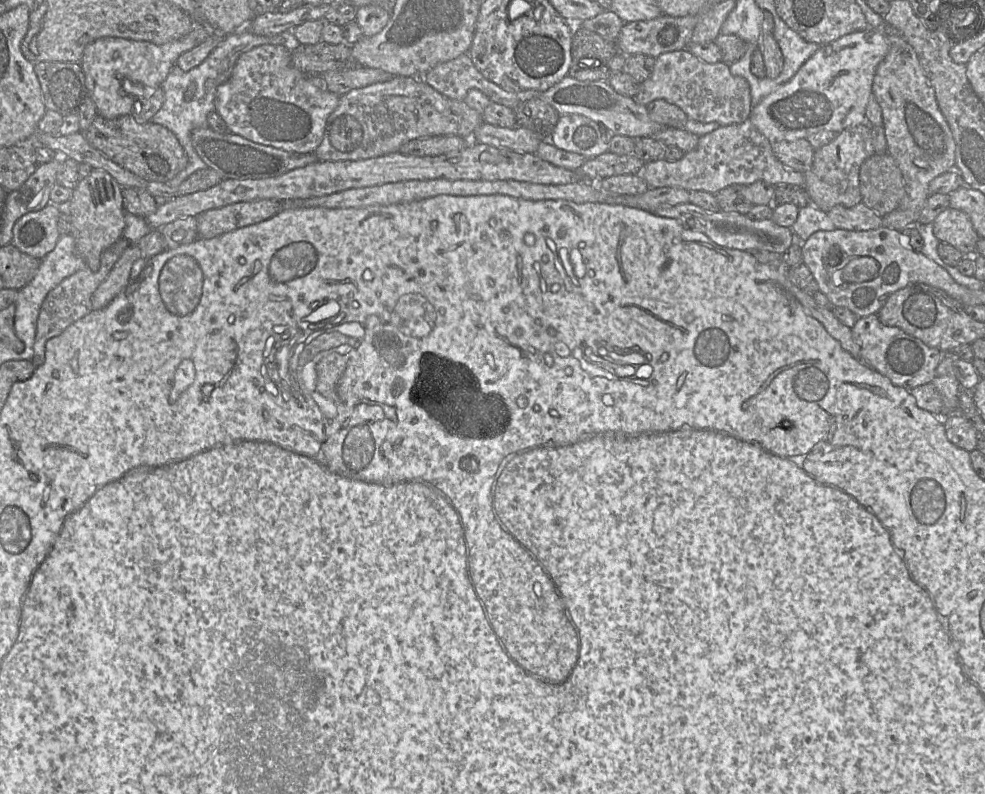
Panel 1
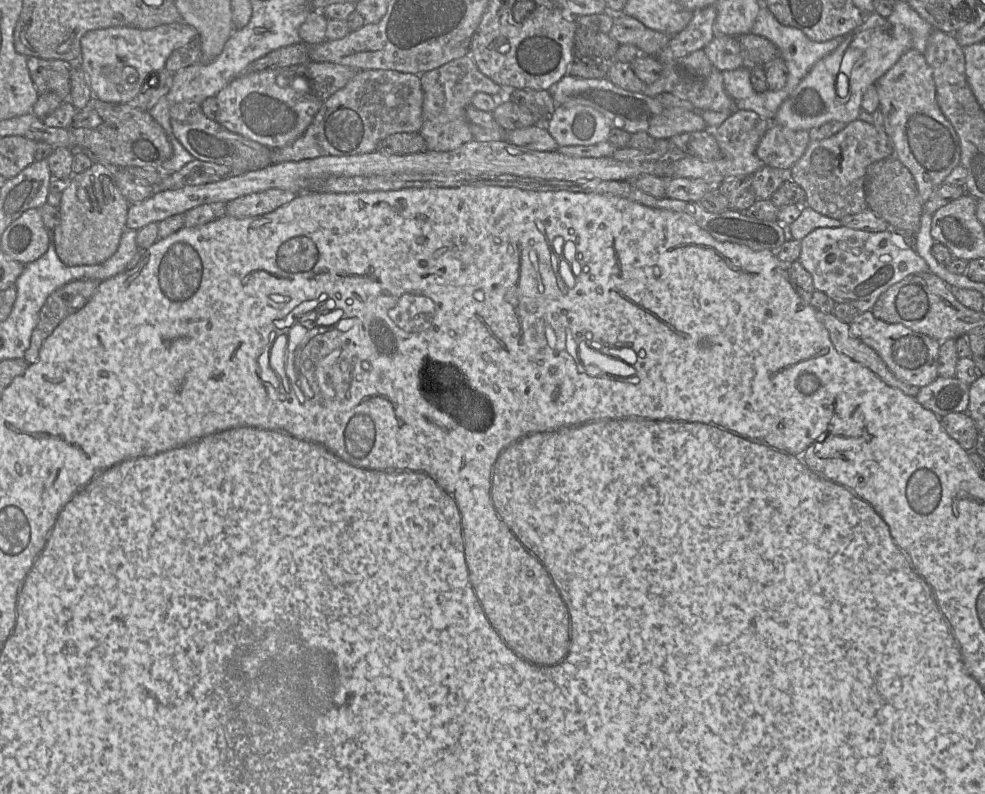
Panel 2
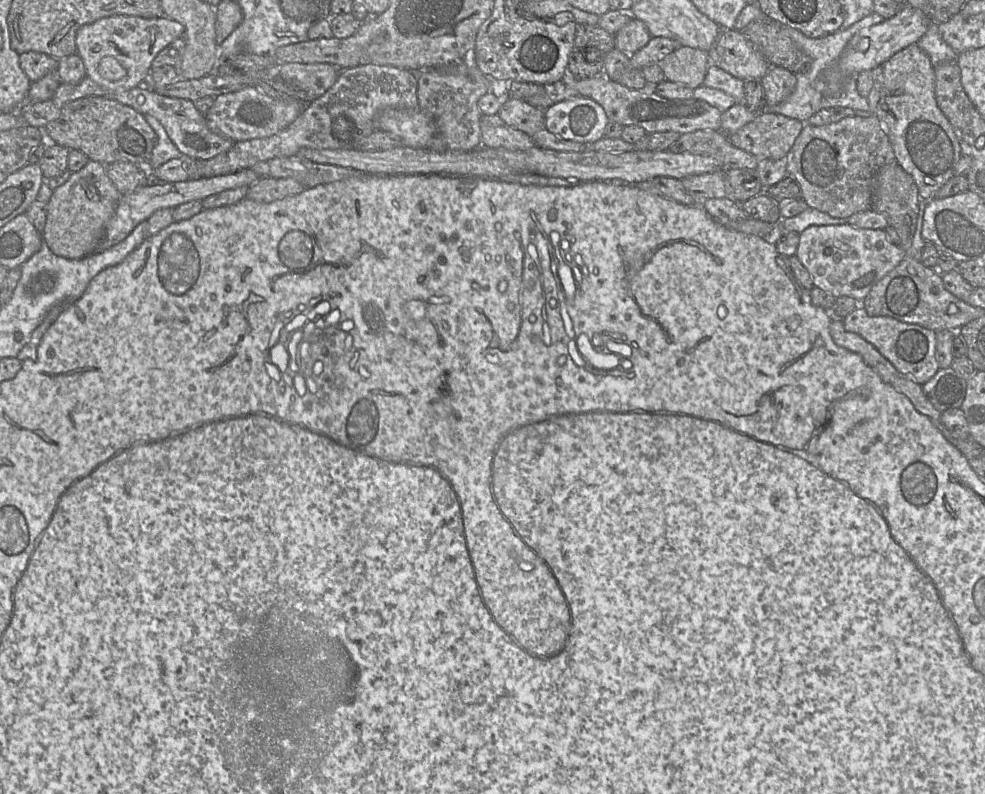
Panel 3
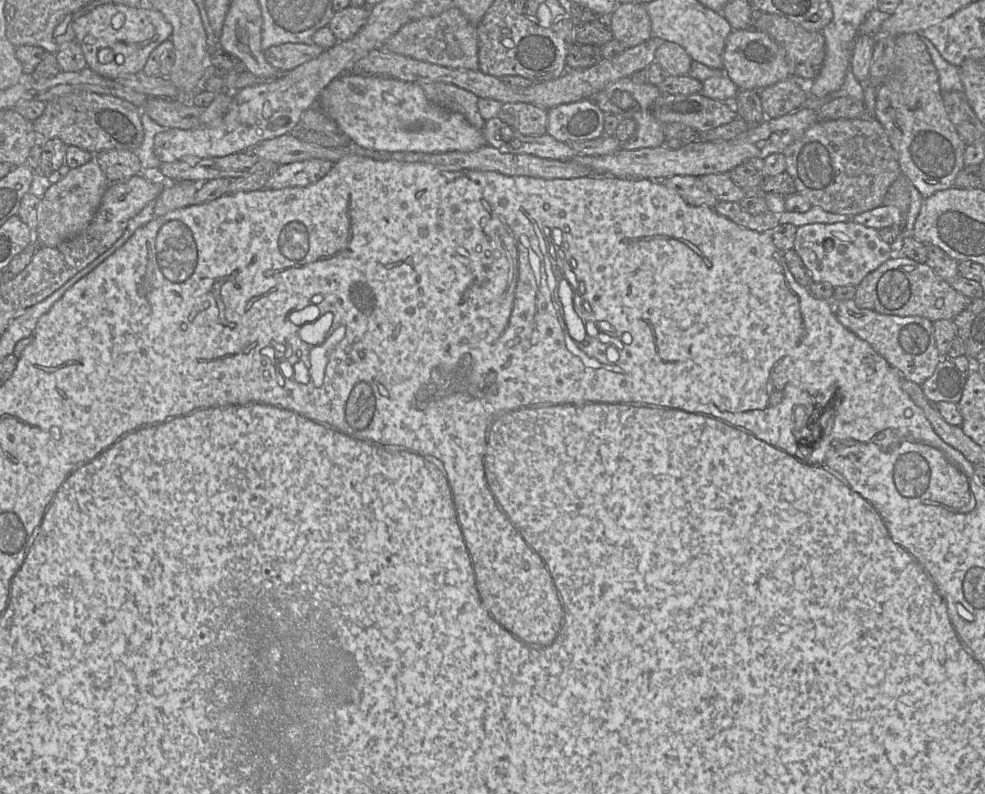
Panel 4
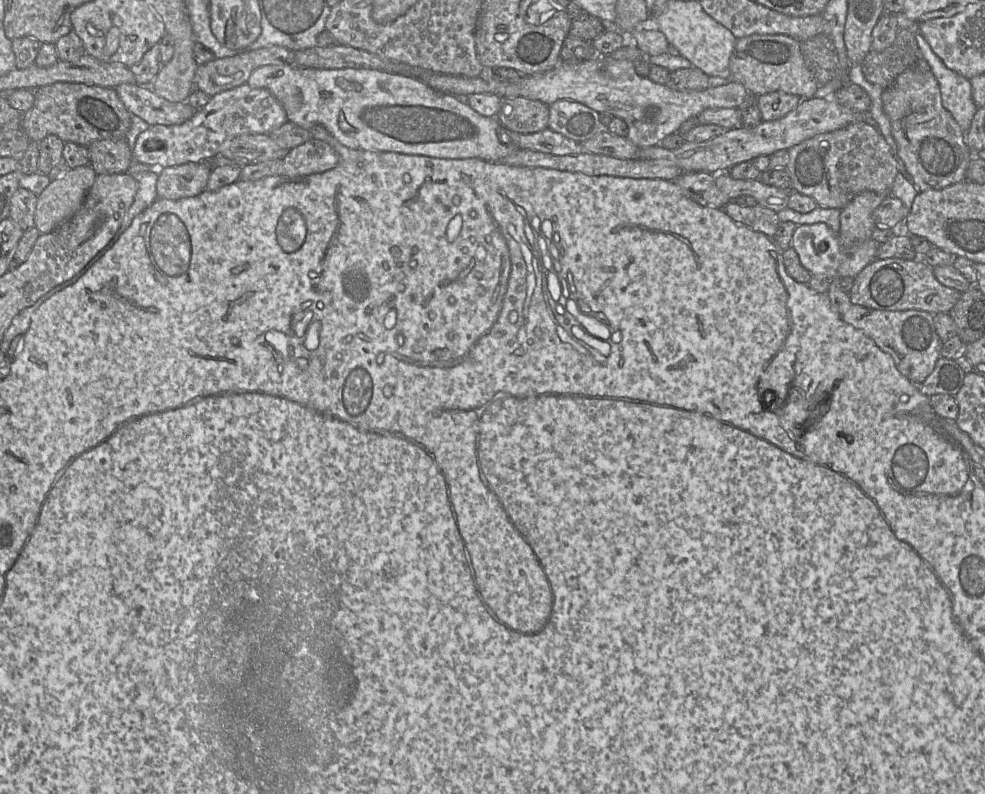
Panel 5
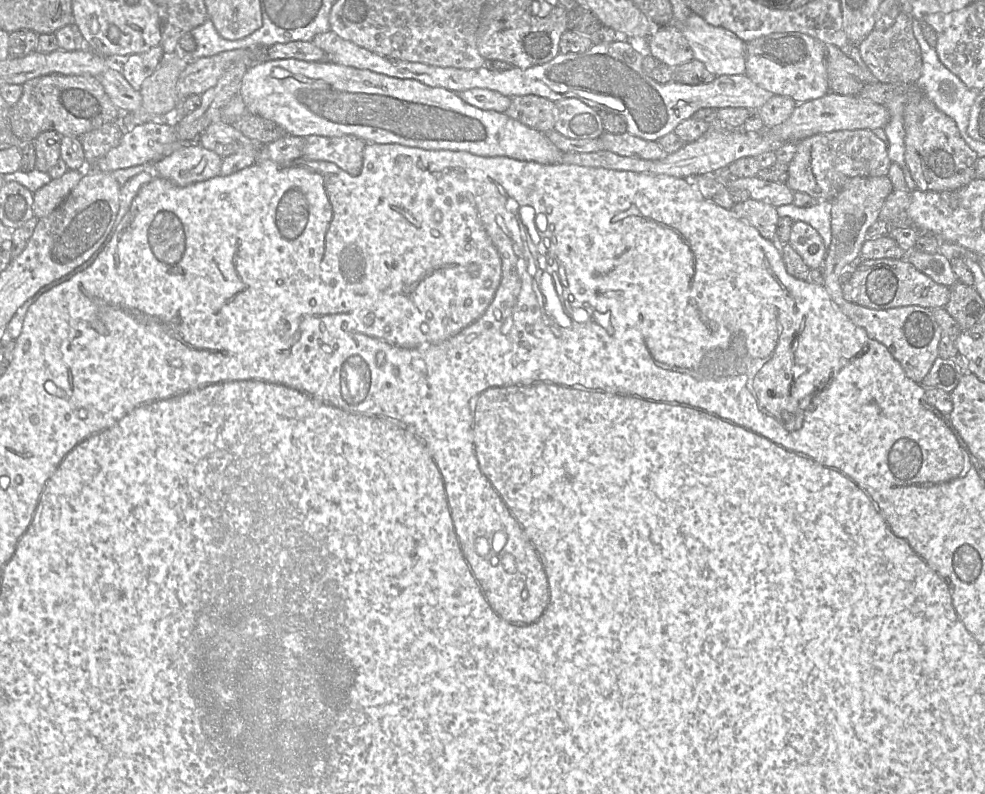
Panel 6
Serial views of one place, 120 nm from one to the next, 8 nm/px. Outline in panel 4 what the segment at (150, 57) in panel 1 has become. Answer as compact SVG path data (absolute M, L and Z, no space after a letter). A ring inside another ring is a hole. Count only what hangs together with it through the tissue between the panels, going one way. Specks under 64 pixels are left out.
M104 4L72 22L75 40L80 45L86 60L87 68L96 74L115 80L126 73L142 72L150 53L172 34L172 26L158 11L146 4L129 7L121 4ZM102 48L110 48L114 60L102 64L97 53Z

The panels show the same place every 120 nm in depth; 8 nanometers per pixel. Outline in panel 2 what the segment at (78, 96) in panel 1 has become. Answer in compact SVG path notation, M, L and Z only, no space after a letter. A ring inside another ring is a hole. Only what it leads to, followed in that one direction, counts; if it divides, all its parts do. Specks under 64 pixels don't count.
M28 57L27 67L39 95L54 93L62 102L68 101L71 91L69 62Z

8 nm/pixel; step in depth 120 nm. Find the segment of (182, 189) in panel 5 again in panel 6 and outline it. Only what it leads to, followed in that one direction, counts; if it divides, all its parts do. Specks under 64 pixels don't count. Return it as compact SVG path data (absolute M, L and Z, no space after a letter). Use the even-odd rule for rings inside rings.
M199 143L173 151L154 163L155 176L185 187L220 175L223 158Z

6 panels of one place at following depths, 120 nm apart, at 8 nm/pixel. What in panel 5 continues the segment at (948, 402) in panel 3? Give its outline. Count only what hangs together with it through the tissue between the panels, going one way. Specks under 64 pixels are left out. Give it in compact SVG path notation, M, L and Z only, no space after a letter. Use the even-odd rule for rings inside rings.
M940 357L933 372L917 386L928 397L935 394L955 396L963 385L964 376L965 372L954 359Z

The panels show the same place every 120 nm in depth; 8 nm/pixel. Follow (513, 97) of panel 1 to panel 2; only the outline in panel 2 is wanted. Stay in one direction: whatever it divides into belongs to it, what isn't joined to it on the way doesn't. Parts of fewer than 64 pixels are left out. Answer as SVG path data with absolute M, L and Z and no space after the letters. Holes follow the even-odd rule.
M470 55L418 76L423 90L423 124L419 134L424 138L428 151L451 151L473 140L466 109L476 93L487 93L499 100L505 98L506 90L482 74Z

